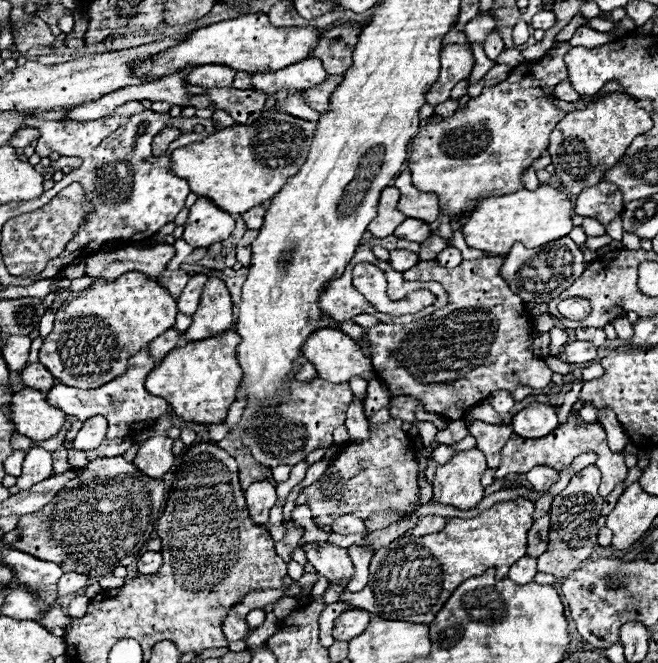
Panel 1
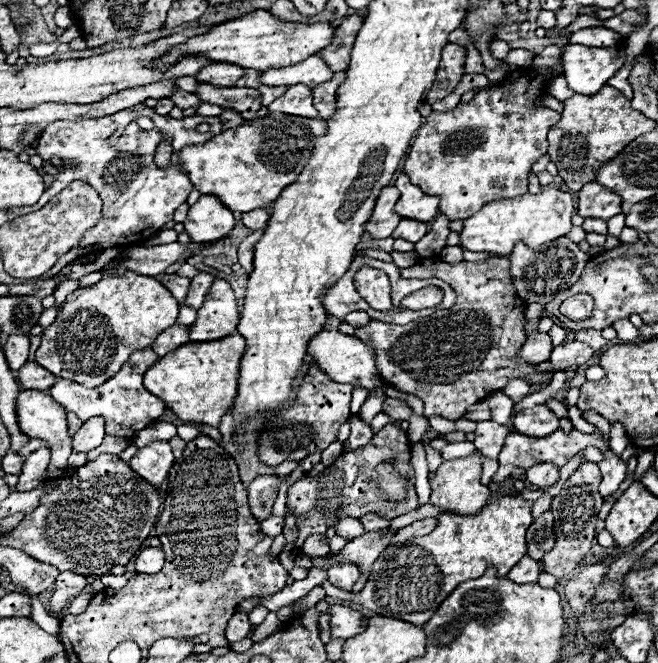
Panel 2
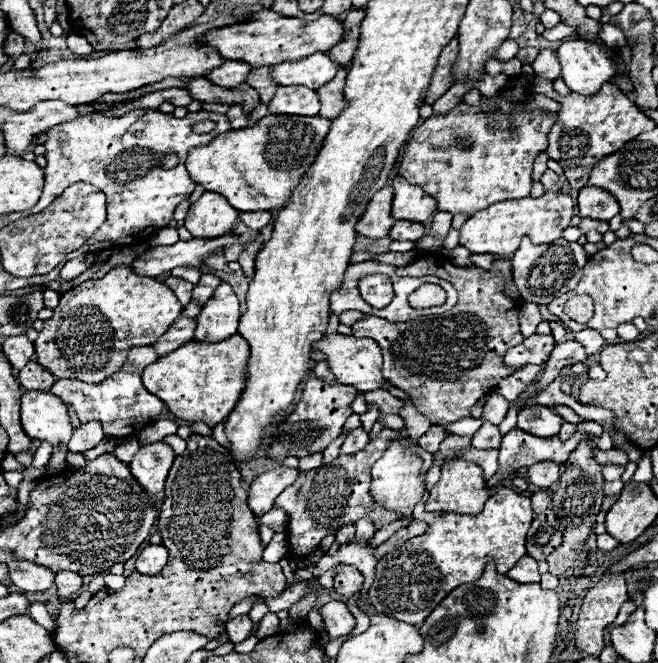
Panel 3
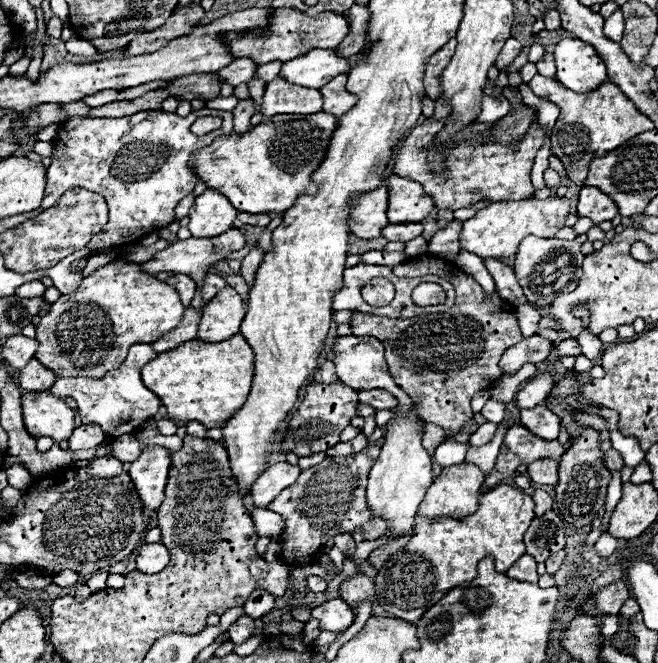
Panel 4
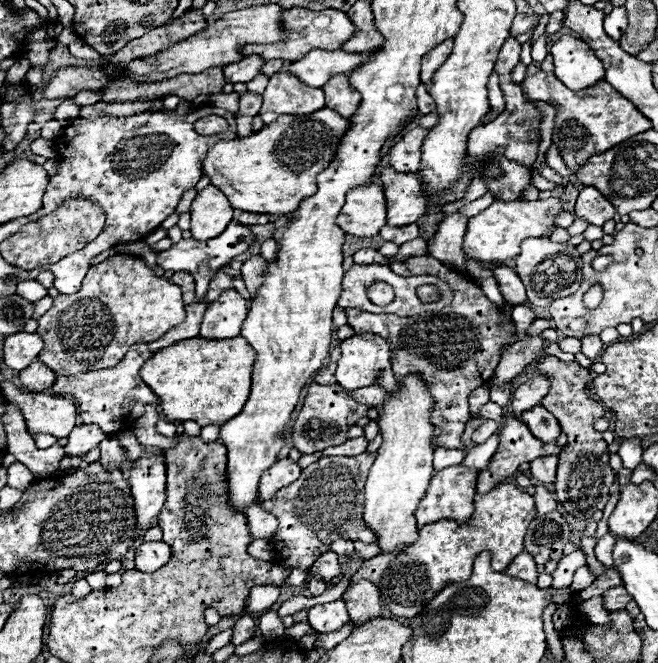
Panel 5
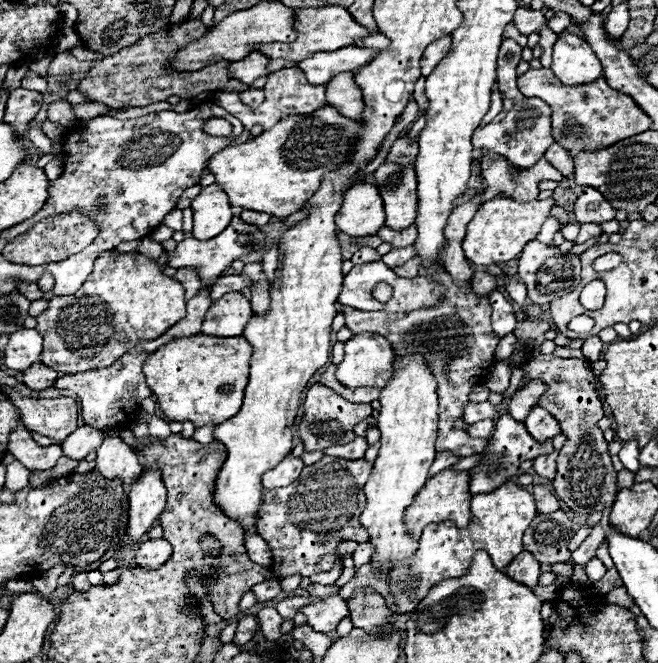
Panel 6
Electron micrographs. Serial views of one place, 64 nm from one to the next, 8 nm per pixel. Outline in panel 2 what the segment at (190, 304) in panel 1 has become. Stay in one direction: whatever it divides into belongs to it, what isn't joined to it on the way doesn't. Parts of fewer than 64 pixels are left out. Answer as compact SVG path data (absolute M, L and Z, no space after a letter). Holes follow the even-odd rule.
M200 272L200 274L192 280L192 284L190 284L188 300L186 300L184 304L186 304L186 306L192 306L192 308L196 308L196 310L198 310L198 308L202 306L204 298L206 298L206 294L208 294L208 290L210 290L212 282L214 282L214 276L212 276L212 274Z

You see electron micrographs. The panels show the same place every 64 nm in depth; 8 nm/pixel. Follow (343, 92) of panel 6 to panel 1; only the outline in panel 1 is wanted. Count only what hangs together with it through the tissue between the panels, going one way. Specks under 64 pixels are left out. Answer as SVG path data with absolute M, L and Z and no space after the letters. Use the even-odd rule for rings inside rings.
M328 76L324 84L318 84L316 88L308 88L306 96L308 96L310 108L314 108L320 114L326 114L330 110L330 96L340 82L342 82L342 76Z

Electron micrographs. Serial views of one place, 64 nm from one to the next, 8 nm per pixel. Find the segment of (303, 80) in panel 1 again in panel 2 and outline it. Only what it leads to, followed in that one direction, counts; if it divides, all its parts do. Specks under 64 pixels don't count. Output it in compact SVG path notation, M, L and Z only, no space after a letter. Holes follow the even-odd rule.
M310 56L304 62L284 66L284 68L272 68L262 74L262 82L268 86L294 86L294 84L306 84L308 88L316 88L318 84L324 84L332 80L334 72L330 66L318 56Z

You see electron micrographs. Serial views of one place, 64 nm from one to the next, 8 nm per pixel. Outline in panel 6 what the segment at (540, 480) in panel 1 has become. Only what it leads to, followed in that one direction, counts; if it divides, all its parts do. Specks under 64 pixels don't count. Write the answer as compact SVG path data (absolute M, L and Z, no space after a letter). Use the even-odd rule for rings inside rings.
M554 450L552 454L546 454L546 456L534 458L534 472L538 476L552 480L556 476L556 458L558 458L558 450Z

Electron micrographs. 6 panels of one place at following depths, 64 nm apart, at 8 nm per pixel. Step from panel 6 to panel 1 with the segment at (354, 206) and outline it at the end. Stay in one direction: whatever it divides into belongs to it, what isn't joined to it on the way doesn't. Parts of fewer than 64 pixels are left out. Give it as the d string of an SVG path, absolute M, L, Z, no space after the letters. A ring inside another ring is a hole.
M394 186L384 188L384 192L380 196L380 202L378 202L378 214L368 224L368 232L372 232L376 238L390 236L400 226L400 222L406 220L406 216L396 210L398 198L400 198L398 188L394 188Z

